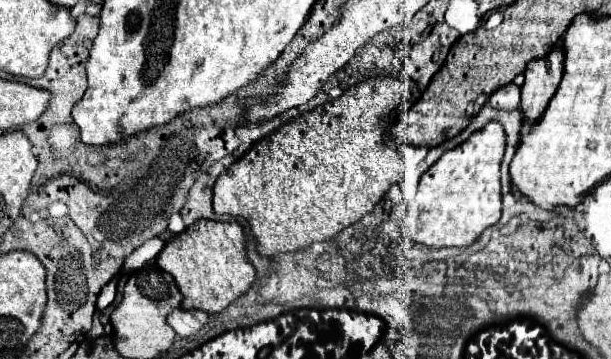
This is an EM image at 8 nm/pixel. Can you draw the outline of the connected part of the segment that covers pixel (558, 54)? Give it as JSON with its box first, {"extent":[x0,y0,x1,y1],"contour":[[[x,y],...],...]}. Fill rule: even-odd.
{"extent":[520,42,564,126],"contour":[[[558,42],[548,56],[530,60],[526,66],[526,82],[522,86],[522,102],[520,108],[526,116],[526,126],[542,116],[546,104],[554,96],[564,68],[564,50],[562,42]]]}

